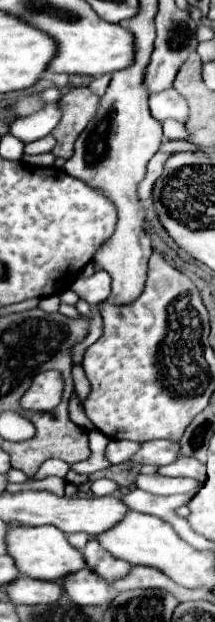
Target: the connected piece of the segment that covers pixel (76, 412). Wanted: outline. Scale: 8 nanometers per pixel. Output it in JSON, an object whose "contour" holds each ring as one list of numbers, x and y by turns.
{"contour":[[75,394,71,396,71,404,69,404,69,414,71,414,71,420,77,424,77,426,81,426,81,428,85,428,85,430,91,430,93,428,93,424,91,424,91,420,85,416,85,412,83,412,83,408,79,406,79,402,77,402,77,398,75,398]]}

